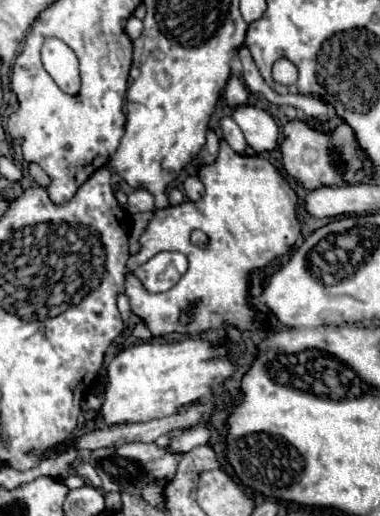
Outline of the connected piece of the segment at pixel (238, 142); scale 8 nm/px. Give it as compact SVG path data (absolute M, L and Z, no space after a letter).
M224 117L224 119L220 121L220 129L222 129L222 135L224 135L226 143L228 143L236 153L244 155L244 151L246 151L246 139L244 139L240 127L236 125L236 121L234 121L232 117Z

